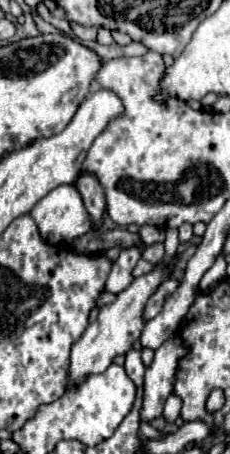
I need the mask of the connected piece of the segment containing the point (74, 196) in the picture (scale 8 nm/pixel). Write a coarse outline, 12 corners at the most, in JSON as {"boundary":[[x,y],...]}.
{"boundary":[[72,184],[48,192],[30,214],[42,238],[70,244],[93,227]]}

